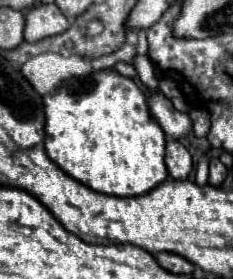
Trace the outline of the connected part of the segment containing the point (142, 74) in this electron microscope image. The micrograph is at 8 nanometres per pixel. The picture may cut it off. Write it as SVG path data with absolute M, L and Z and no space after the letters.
M136 55L134 61L132 61L132 65L134 65L140 81L142 81L150 91L156 91L156 85L158 85L158 83L156 83L156 75L154 75L154 69L152 69L150 59L148 59L146 55Z

